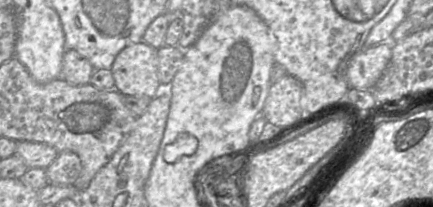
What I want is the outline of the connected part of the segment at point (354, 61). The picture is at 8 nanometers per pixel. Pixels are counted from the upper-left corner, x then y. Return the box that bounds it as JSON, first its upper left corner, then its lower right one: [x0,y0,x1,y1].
[347,42,392,90]

